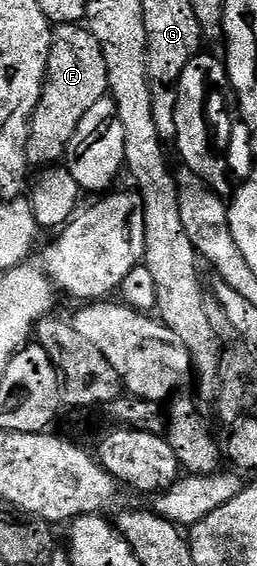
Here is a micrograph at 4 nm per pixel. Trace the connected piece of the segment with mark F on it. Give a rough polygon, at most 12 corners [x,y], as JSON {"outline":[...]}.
{"outline":[[82,24],[54,26],[28,166],[67,156],[108,96],[105,59]]}

